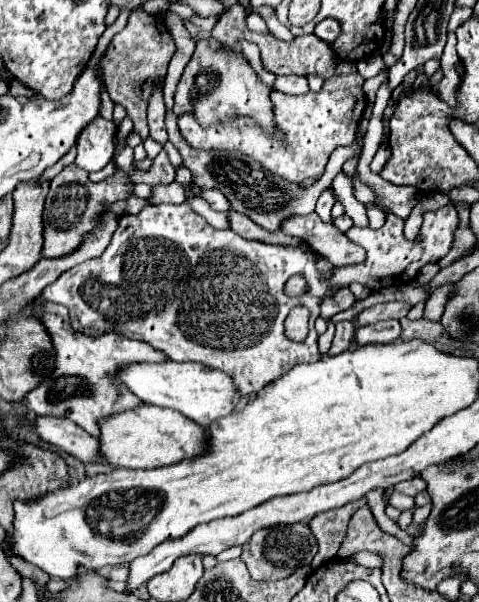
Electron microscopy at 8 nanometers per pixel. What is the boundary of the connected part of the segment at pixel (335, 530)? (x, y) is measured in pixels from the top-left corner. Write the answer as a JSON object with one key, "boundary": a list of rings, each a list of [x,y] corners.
{"boundary":[[[365,496],[355,500],[355,502],[349,502],[347,506],[343,508],[335,508],[335,510],[327,510],[323,514],[317,514],[313,520],[311,520],[311,532],[315,534],[317,542],[319,542],[319,552],[317,556],[313,558],[313,568],[325,564],[327,560],[335,558],[343,538],[345,538],[345,532],[347,532],[347,524],[351,520],[351,516],[355,514],[357,508],[361,508],[365,504]]]}

